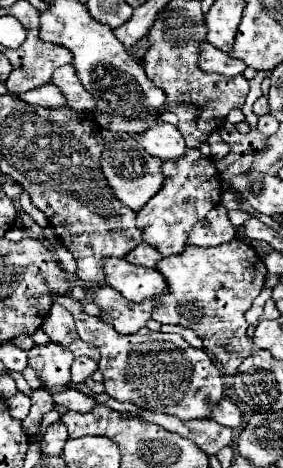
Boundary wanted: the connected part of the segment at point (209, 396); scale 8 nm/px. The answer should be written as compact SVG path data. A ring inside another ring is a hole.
M56 295L54 301L74 315L80 339L100 349L102 359L98 369L104 375L106 393L110 397L180 419L206 419L214 403L222 399L220 369L206 351L190 347L180 335L150 331L146 327L134 335L120 335L112 325L86 315L80 301L68 295Z

